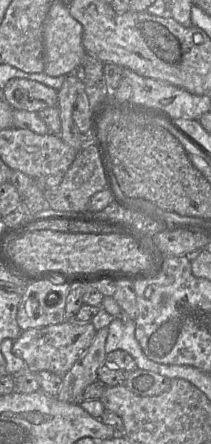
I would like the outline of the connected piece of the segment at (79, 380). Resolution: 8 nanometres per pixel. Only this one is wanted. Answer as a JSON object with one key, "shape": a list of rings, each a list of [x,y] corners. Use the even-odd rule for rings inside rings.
{"shape":[[[108,327],[96,332],[95,338],[84,354],[63,376],[57,399],[66,403],[78,403],[83,391],[97,380],[98,369],[106,363],[105,343]]]}

